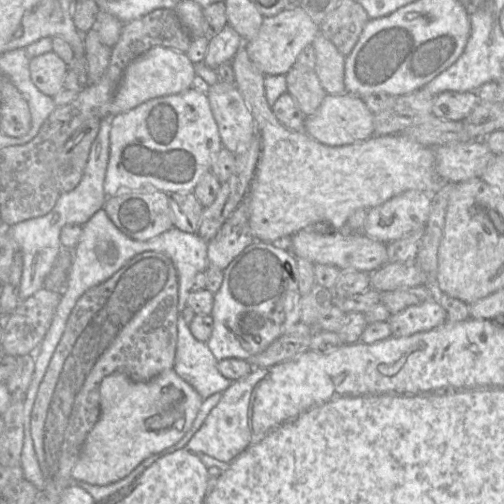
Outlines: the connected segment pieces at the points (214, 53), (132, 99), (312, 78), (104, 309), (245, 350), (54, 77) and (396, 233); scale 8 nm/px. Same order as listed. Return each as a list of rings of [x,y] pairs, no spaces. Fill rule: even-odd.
[[[227,24],[219,34],[209,38],[203,63],[216,70],[220,64],[231,62],[243,44],[241,36]]]
[[[154,46],[126,67],[113,96],[109,116],[128,112],[154,98],[182,93],[191,88],[195,76],[194,63],[186,53],[168,47]]]
[[[295,65],[285,75],[287,92],[295,99],[305,116],[316,112],[326,96],[315,70]]]
[[[146,251],[134,256],[123,267],[121,267],[112,277],[105,282],[87,290],[76,302],[67,320],[65,331],[52,356],[44,378],[39,386],[38,393],[31,412],[31,436],[34,442],[35,453],[42,471],[45,489],[42,491],[49,499],[59,503],[63,491],[71,485],[72,469],[79,459],[82,446],[88,433],[96,424],[100,417],[100,384],[102,379],[114,372],[123,373],[133,381],[146,382],[167,369],[173,369],[176,344],[177,344],[177,320],[178,320],[178,293],[179,293],[179,274],[176,266],[170,257],[164,253]]]
[[[254,241],[223,270],[222,285],[214,294],[210,313],[212,334],[206,344],[218,361],[227,358],[249,360],[300,322],[300,300],[296,257],[290,250]],[[249,312],[257,312],[264,318],[264,326],[257,335],[246,335],[240,328],[240,319]]]
[[[50,51],[29,61],[30,78],[43,94],[55,96],[62,87],[68,65],[55,52]]]
[[[407,190],[367,210],[364,234],[385,244],[426,225],[431,195]]]

